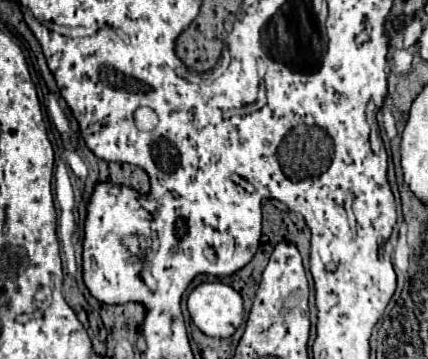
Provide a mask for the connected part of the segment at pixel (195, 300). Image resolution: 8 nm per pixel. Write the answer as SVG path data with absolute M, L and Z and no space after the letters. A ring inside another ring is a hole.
M204 282L188 296L192 322L212 338L230 338L244 320L242 296L228 284Z

